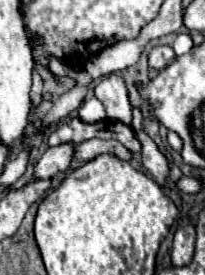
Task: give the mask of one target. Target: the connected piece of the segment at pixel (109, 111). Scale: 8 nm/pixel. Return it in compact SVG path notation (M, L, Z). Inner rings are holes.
M110 74L102 78L96 84L96 98L104 104L106 108L106 118L122 122L126 126L132 124L132 108L128 102L128 92L124 86L124 80L116 74Z

